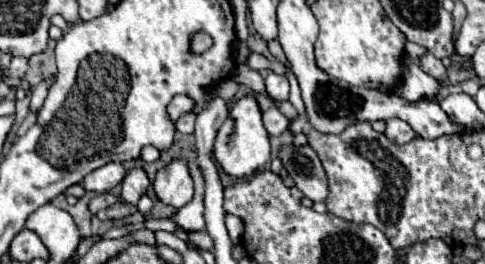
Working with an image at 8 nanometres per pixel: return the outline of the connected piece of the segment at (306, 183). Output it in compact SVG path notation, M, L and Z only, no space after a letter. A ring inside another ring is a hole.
M283 146L279 158L295 180L295 186L313 202L325 202L329 196L327 174L317 152L311 146Z

